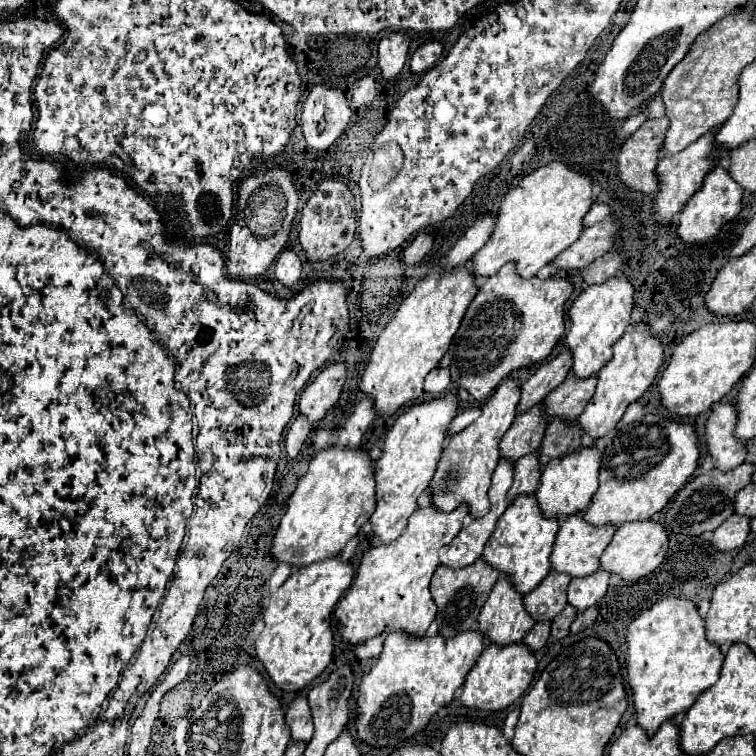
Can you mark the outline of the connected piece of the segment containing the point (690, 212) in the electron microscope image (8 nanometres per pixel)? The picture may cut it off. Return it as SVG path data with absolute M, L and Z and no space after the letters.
M717 165L715 169L711 169L705 175L705 181L701 185L701 189L685 203L683 211L679 213L679 227L677 233L685 243L703 243L709 237L717 235L719 229L731 221L733 217L739 215L741 211L741 197L743 197L743 189L737 187L737 183L733 181L731 173L723 167Z

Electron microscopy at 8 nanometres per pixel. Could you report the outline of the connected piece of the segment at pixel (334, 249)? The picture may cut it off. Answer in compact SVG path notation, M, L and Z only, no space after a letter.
M323 181L313 197L307 201L301 211L299 221L299 243L309 261L327 261L329 257L345 251L353 241L357 229L355 209L353 209L353 193L347 185L339 181Z

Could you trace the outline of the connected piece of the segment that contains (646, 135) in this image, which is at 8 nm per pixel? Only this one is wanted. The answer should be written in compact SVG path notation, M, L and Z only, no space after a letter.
M663 115L659 119L649 119L641 125L621 147L617 157L621 181L641 193L653 193L659 189L657 163L659 151L663 147L665 133L669 129L669 119Z

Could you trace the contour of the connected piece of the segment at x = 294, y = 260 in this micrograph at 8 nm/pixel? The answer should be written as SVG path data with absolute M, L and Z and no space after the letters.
M283 251L275 261L275 275L277 279L293 289L301 283L301 261L293 251Z

